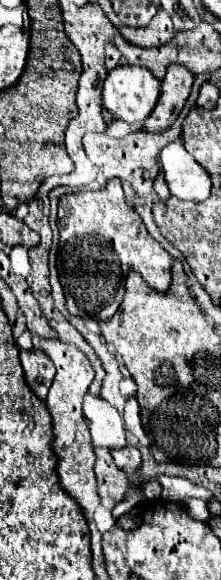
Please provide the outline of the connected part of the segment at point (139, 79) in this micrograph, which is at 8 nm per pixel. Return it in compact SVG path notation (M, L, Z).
M124 64L108 72L108 78L104 82L102 102L104 102L104 108L108 108L114 118L120 118L128 124L140 124L154 110L158 96L160 96L160 80L148 68Z

